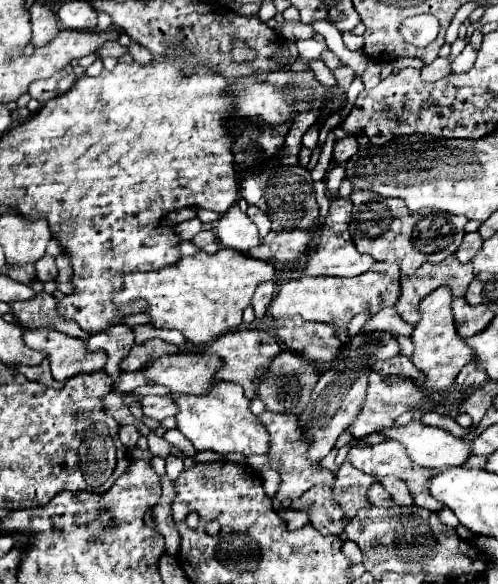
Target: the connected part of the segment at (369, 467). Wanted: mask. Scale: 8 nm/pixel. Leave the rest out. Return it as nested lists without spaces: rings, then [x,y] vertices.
[[[382,441],[382,443],[376,443],[376,445],[371,445],[366,448],[352,447],[348,451],[347,459],[357,469],[375,477],[377,480],[382,478],[383,475],[394,475],[394,477],[398,477],[398,479],[404,479],[404,481],[408,483],[408,489],[412,491],[412,497],[414,497],[416,505],[426,507],[426,509],[430,509],[430,511],[434,511],[434,513],[442,509],[442,505],[430,495],[428,485],[426,485],[426,481],[428,481],[432,475],[436,475],[436,471],[412,463],[412,461],[408,459],[406,451],[400,451],[400,443],[396,443],[396,441]]]

